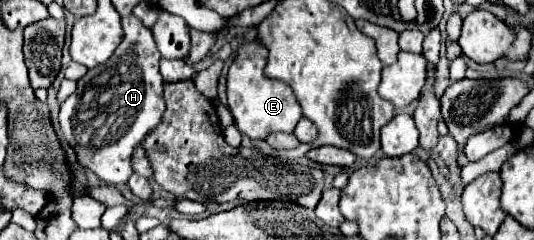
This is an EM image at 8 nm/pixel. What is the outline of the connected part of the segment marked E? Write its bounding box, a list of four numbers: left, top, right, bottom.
[227,42,301,138]

